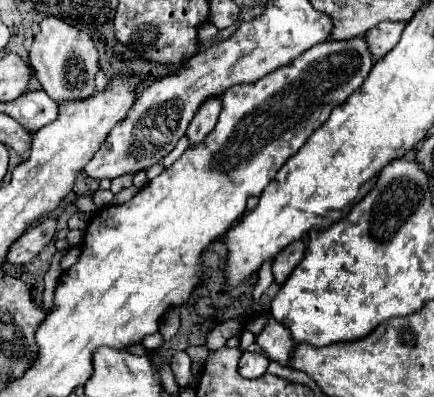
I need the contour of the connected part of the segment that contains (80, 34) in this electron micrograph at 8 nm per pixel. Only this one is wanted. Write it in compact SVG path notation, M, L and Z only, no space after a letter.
M47 16L39 24L39 34L33 38L29 48L29 64L41 82L43 90L55 100L83 100L95 92L95 72L97 72L97 48L91 36L55 16Z

